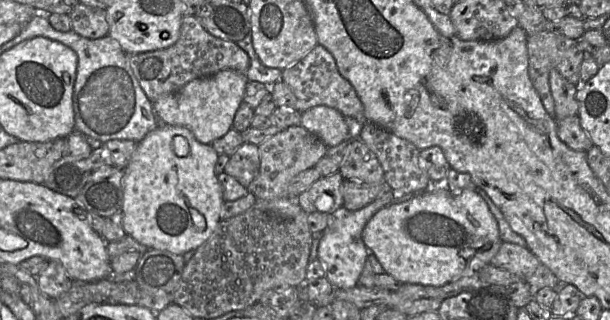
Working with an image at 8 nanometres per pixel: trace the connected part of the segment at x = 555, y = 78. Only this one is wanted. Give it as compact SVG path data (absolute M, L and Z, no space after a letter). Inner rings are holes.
M556 69L549 73L549 84L555 103L555 120L576 116L579 110L576 99L578 87L568 82Z

